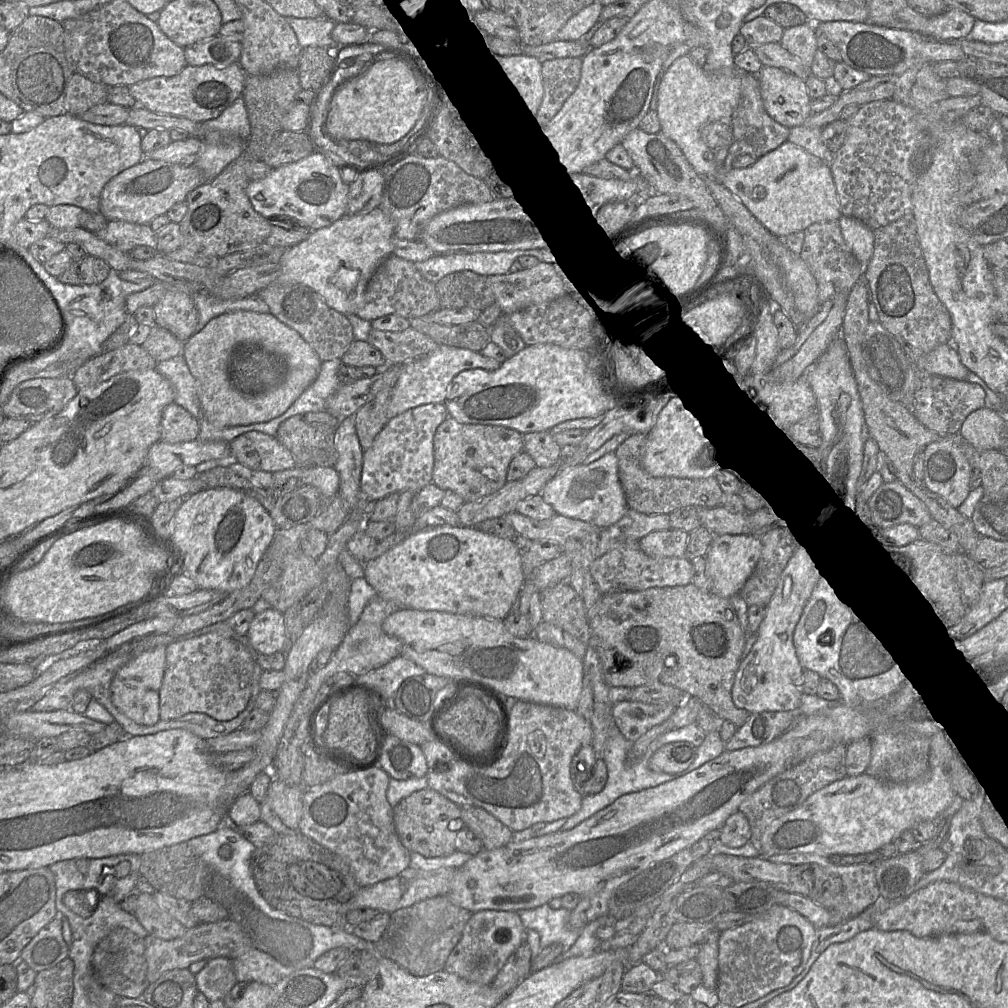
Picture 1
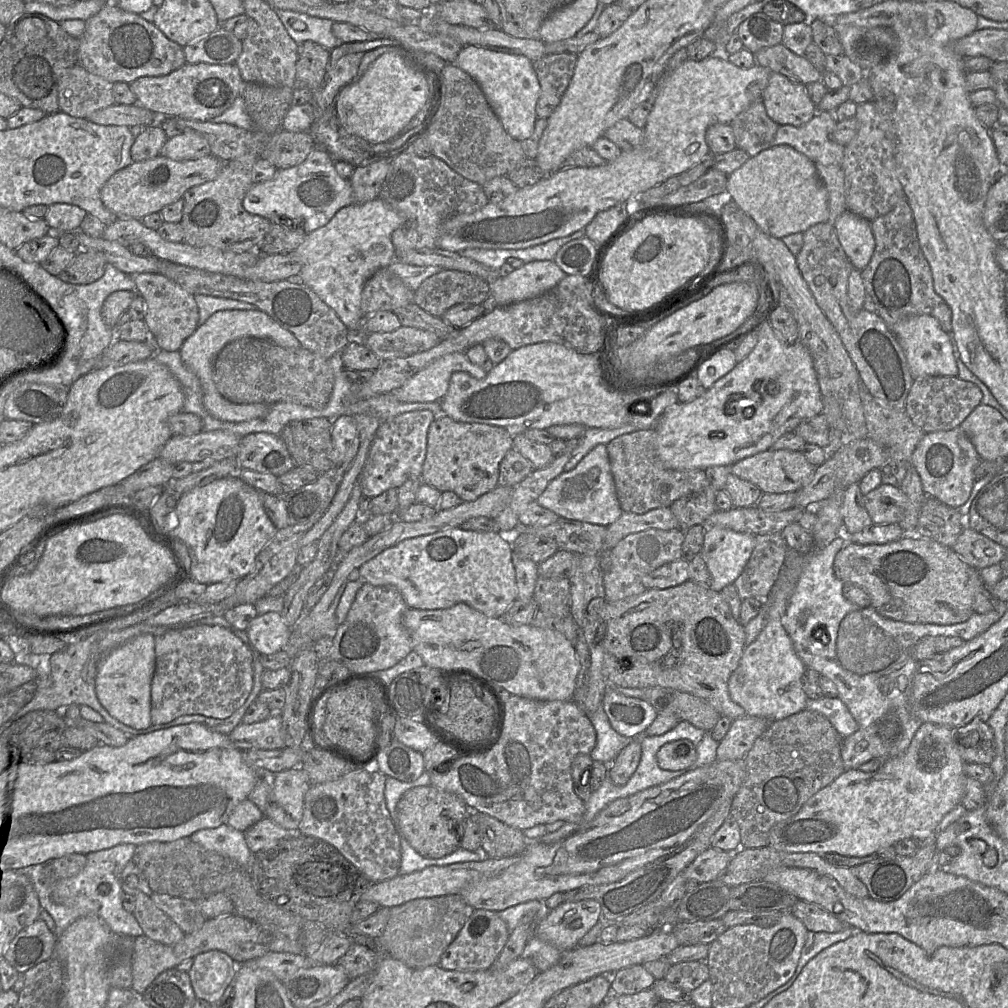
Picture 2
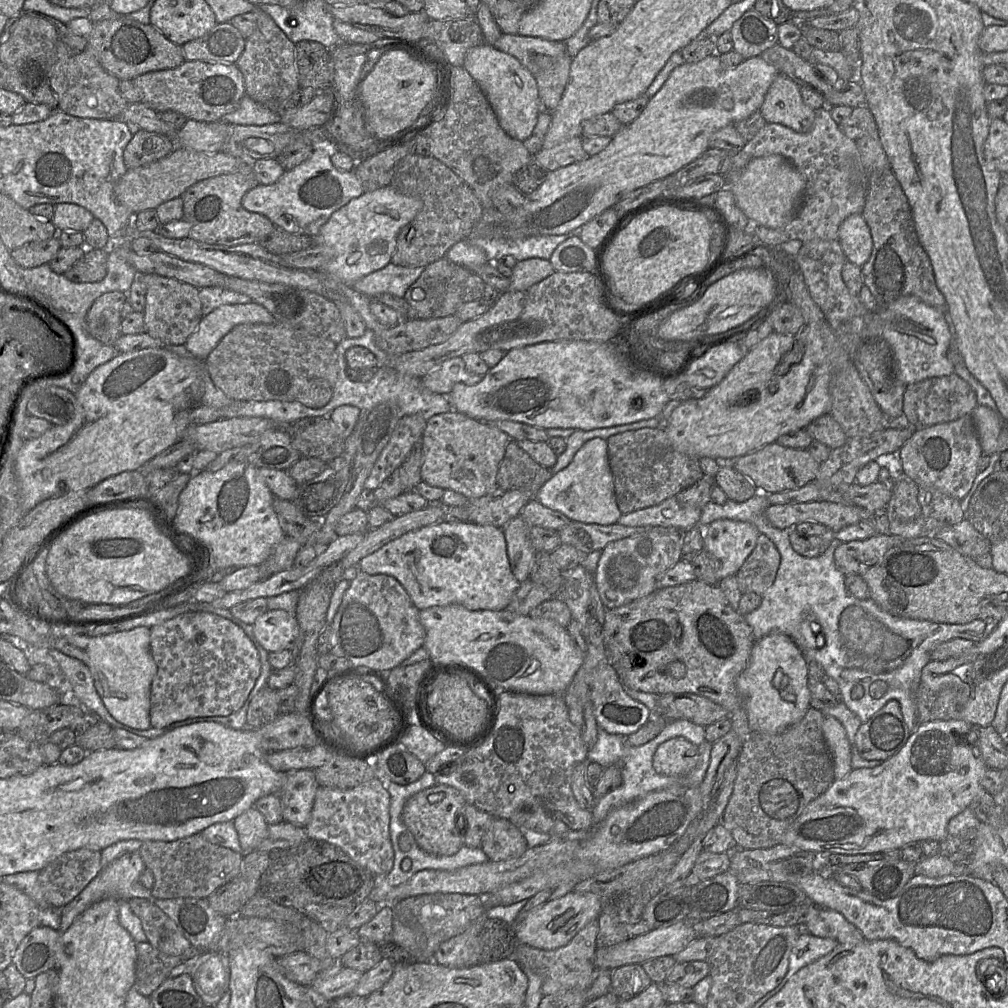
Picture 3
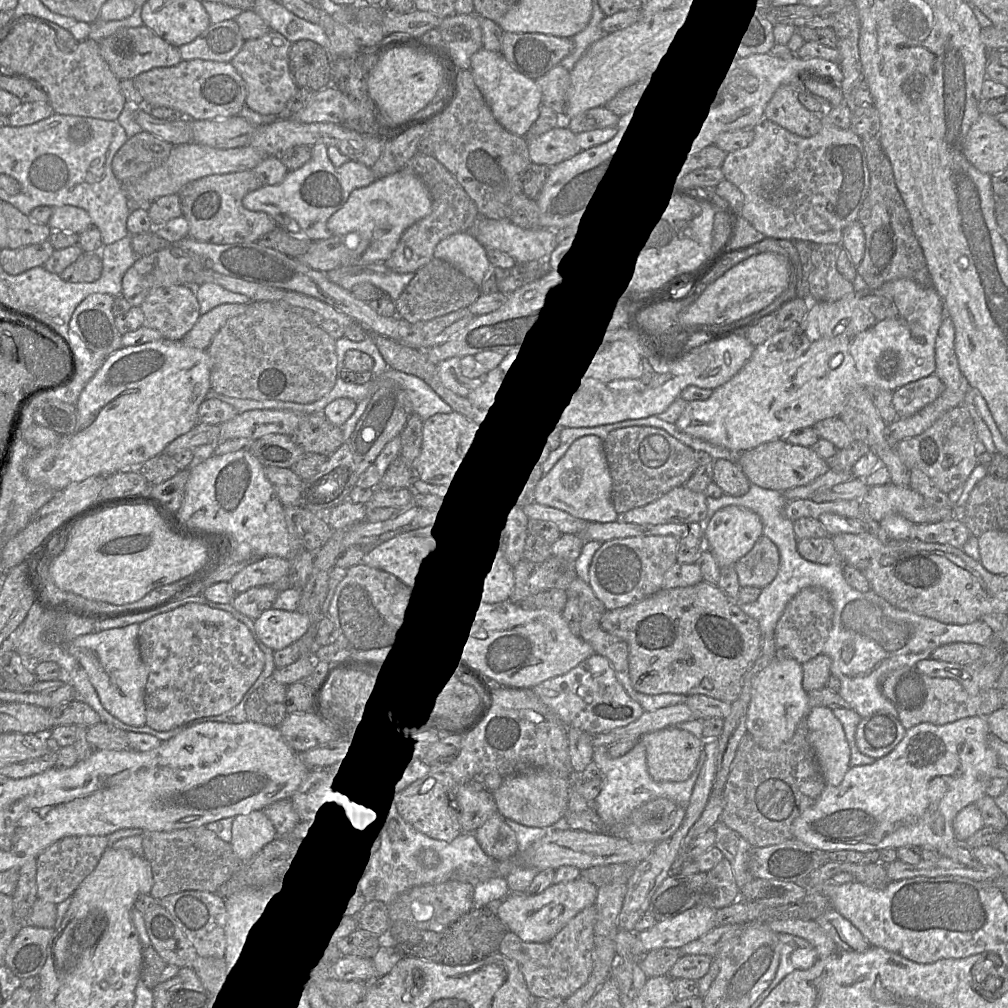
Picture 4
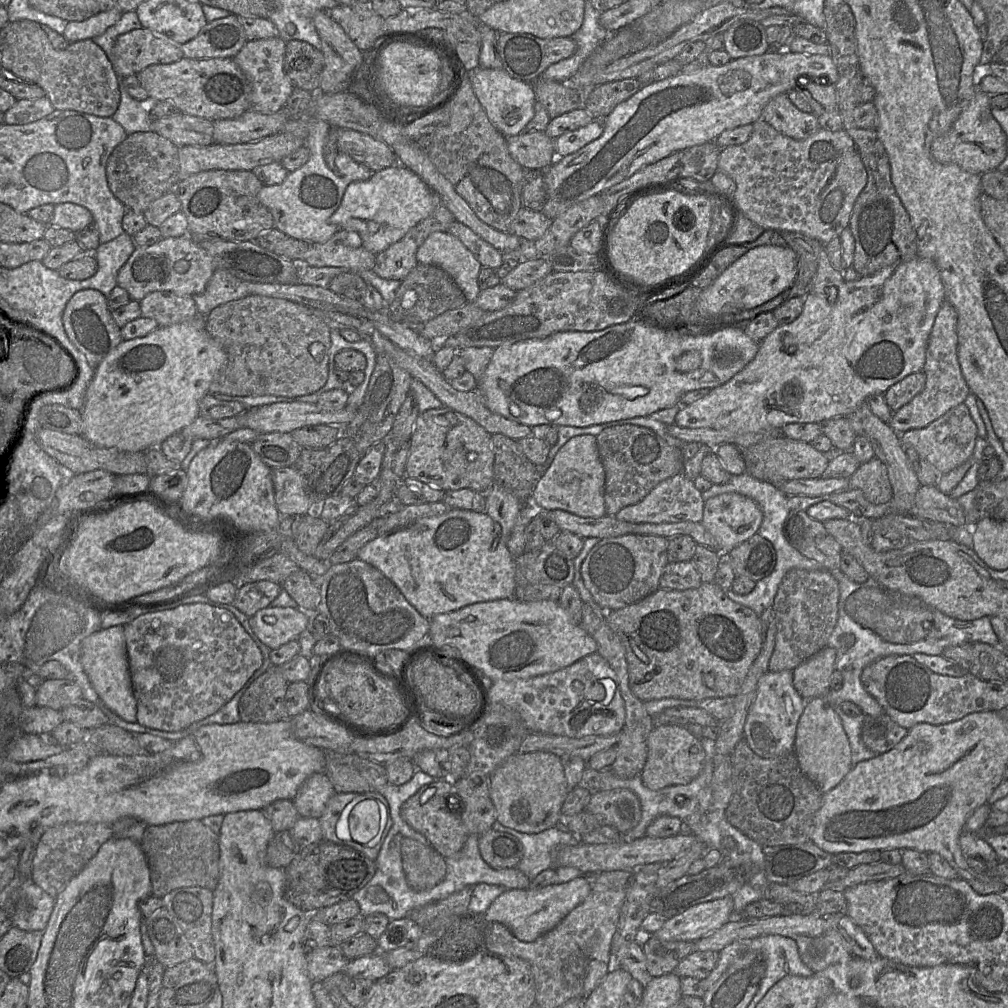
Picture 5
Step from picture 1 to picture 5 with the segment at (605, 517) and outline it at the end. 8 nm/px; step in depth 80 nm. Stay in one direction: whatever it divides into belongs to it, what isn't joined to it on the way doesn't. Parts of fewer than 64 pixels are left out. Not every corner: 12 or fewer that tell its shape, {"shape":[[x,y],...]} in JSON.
{"shape":[[596,436],[569,439],[534,488],[541,511],[607,515]]}

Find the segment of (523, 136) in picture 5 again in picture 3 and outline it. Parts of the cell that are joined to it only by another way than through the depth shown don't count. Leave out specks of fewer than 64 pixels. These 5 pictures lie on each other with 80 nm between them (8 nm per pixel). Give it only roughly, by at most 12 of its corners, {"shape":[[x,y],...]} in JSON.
{"shape":[[577,136],[542,148],[532,160],[553,171],[590,156]]}

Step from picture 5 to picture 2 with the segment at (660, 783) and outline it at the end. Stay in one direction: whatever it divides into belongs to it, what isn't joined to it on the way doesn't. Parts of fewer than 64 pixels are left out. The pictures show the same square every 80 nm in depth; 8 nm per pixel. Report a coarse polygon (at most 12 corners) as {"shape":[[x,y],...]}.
{"shape":[[687,739],[663,745],[656,754],[667,771],[685,770],[697,758]]}

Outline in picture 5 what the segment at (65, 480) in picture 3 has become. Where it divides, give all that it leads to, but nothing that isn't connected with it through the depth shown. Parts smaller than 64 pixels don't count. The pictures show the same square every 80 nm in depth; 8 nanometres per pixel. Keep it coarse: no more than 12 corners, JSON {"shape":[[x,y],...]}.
{"shape":[[206,316],[122,341],[95,368],[81,435],[157,448],[227,362]]}

